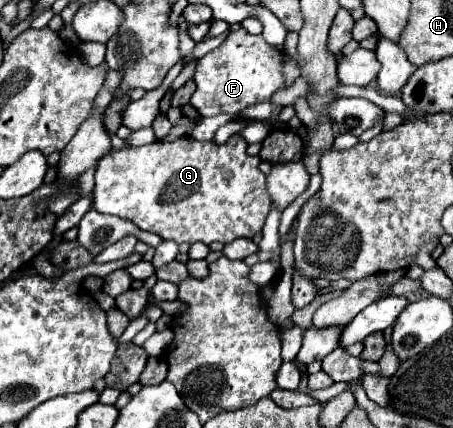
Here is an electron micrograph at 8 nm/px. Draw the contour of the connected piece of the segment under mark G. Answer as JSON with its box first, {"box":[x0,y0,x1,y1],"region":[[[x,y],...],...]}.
{"box":[93,135,271,243],"region":[[[233,135],[229,137],[227,143],[223,145],[217,145],[215,141],[197,141],[193,137],[181,137],[177,141],[171,141],[171,143],[161,143],[161,141],[155,141],[151,145],[143,145],[143,147],[131,147],[131,149],[125,149],[125,151],[111,151],[109,155],[105,155],[99,165],[97,165],[97,171],[95,171],[95,191],[93,191],[93,207],[101,213],[109,213],[109,215],[117,215],[121,219],[129,219],[133,221],[137,227],[141,227],[143,231],[149,231],[149,233],[157,233],[159,237],[163,239],[171,239],[175,243],[213,243],[213,241],[221,241],[221,243],[229,243],[237,237],[253,237],[255,233],[259,233],[263,229],[263,223],[269,215],[269,209],[271,209],[271,201],[269,201],[269,195],[267,195],[267,181],[265,181],[265,175],[259,171],[259,163],[261,159],[259,157],[251,157],[247,153],[247,147],[249,143],[241,137],[241,135]]]}

